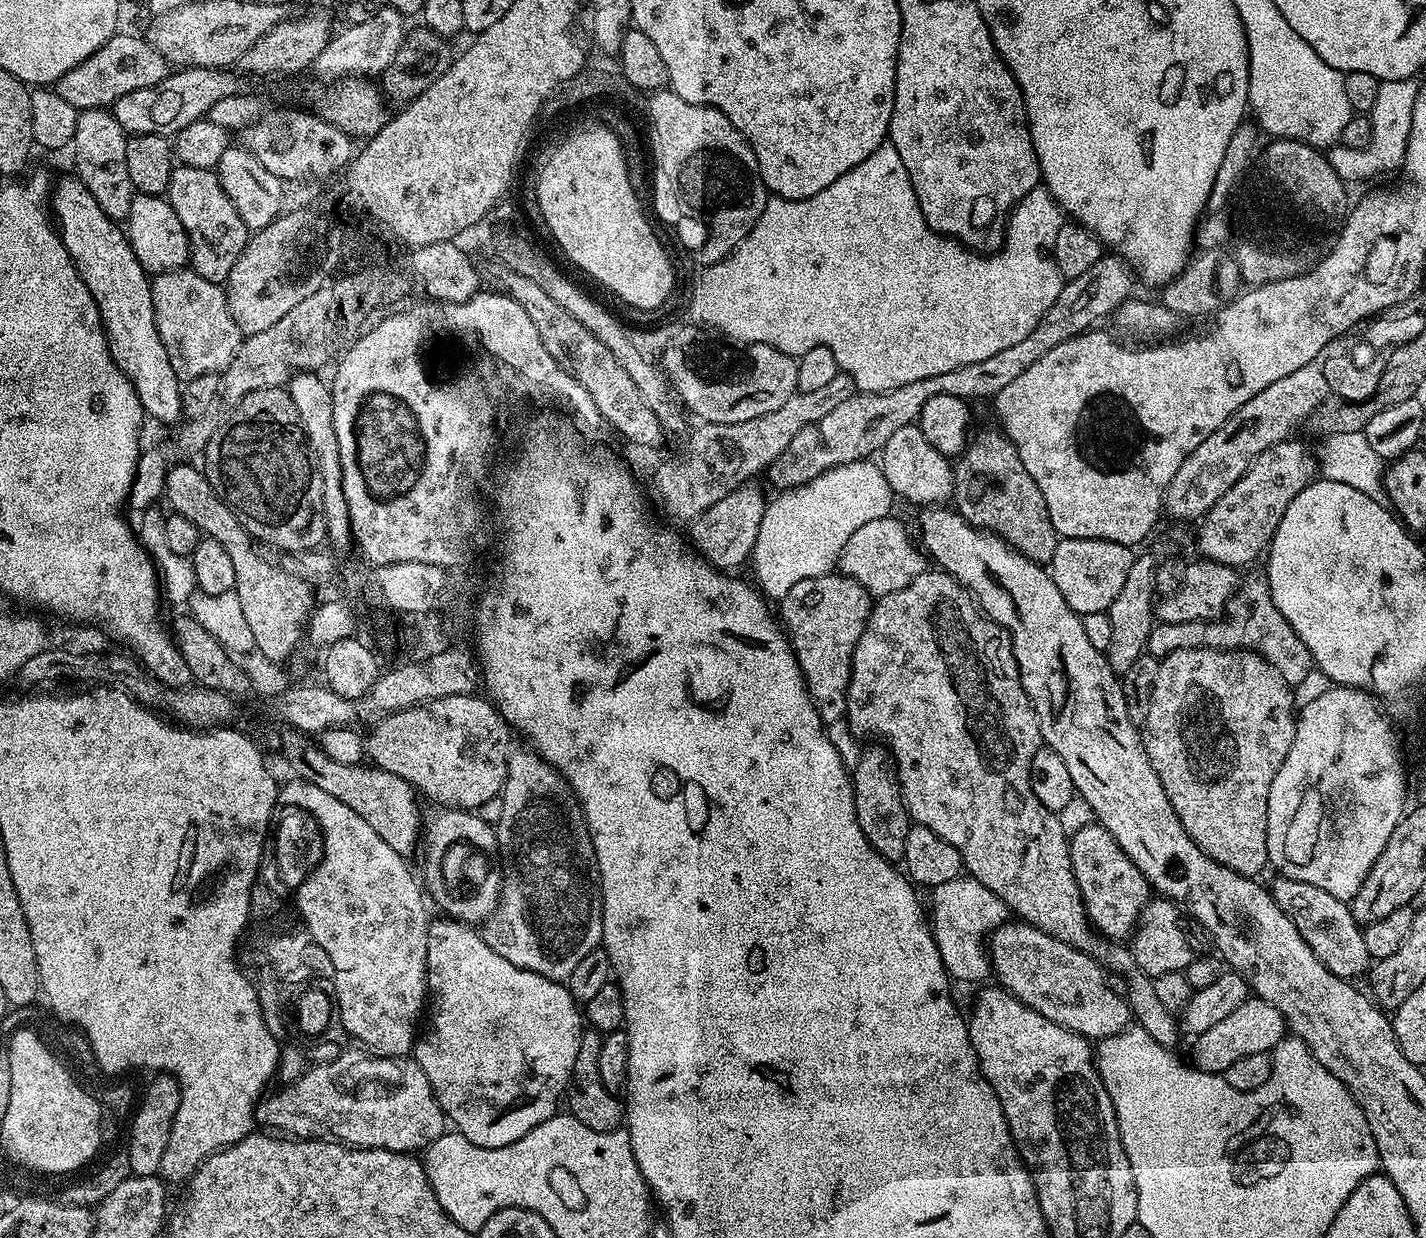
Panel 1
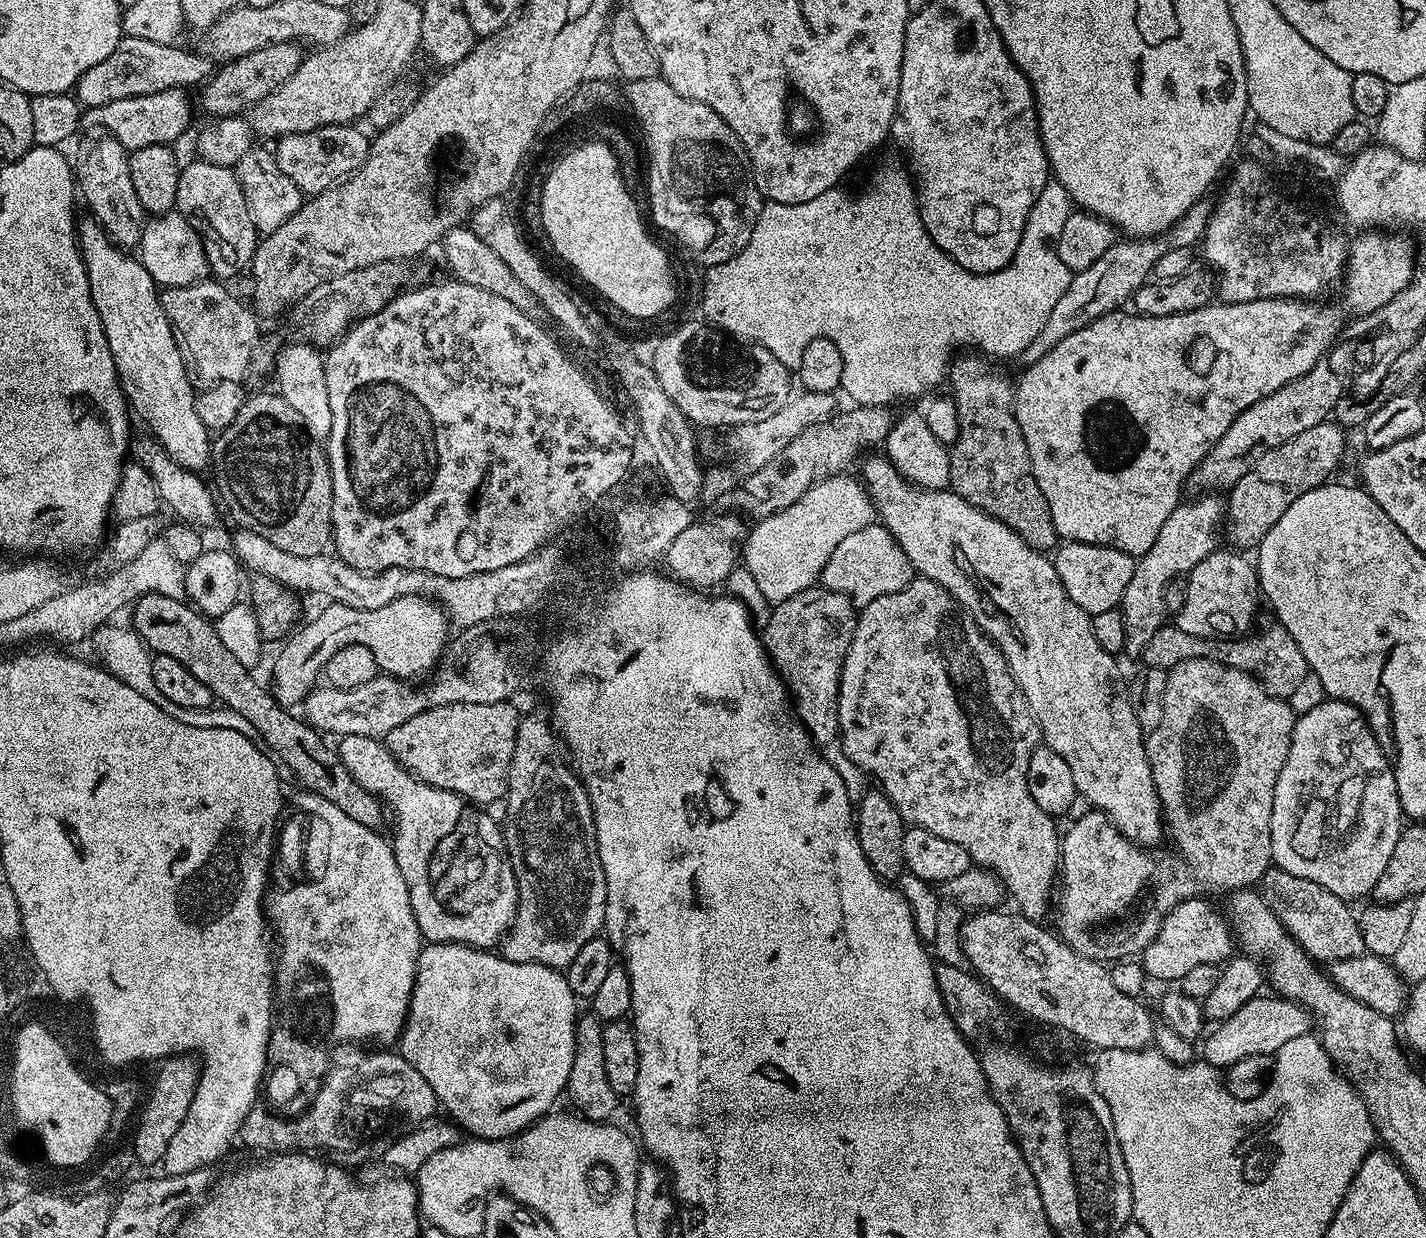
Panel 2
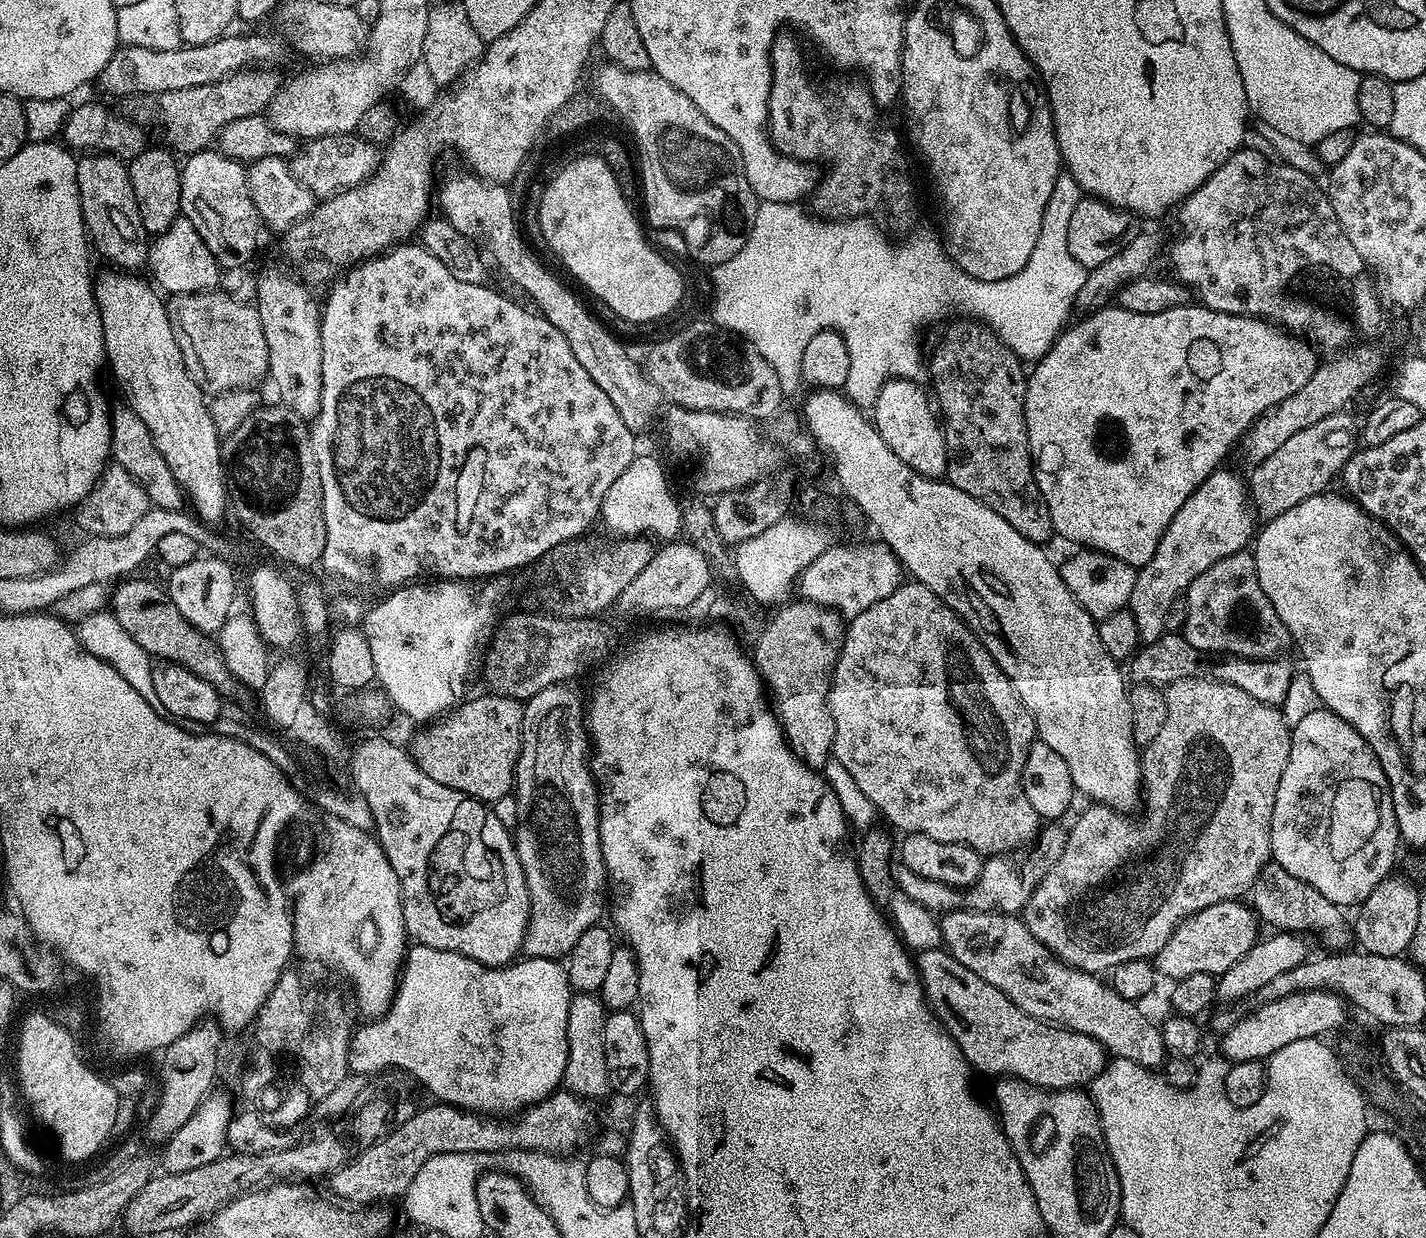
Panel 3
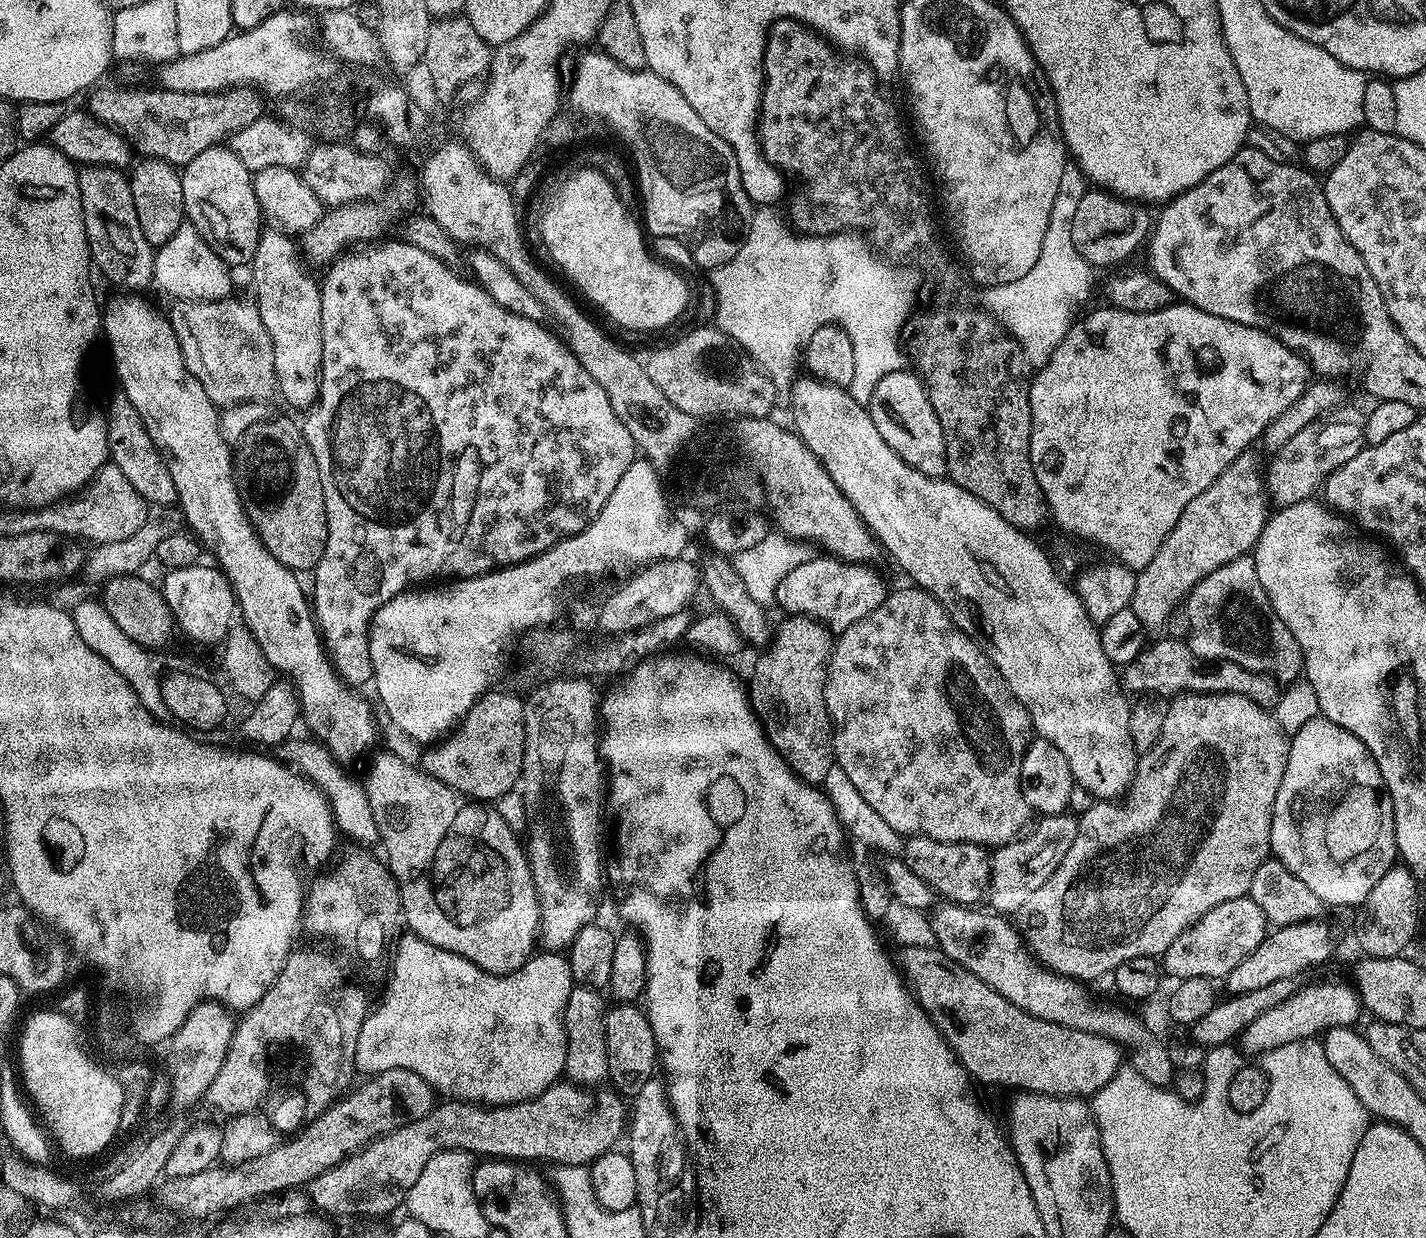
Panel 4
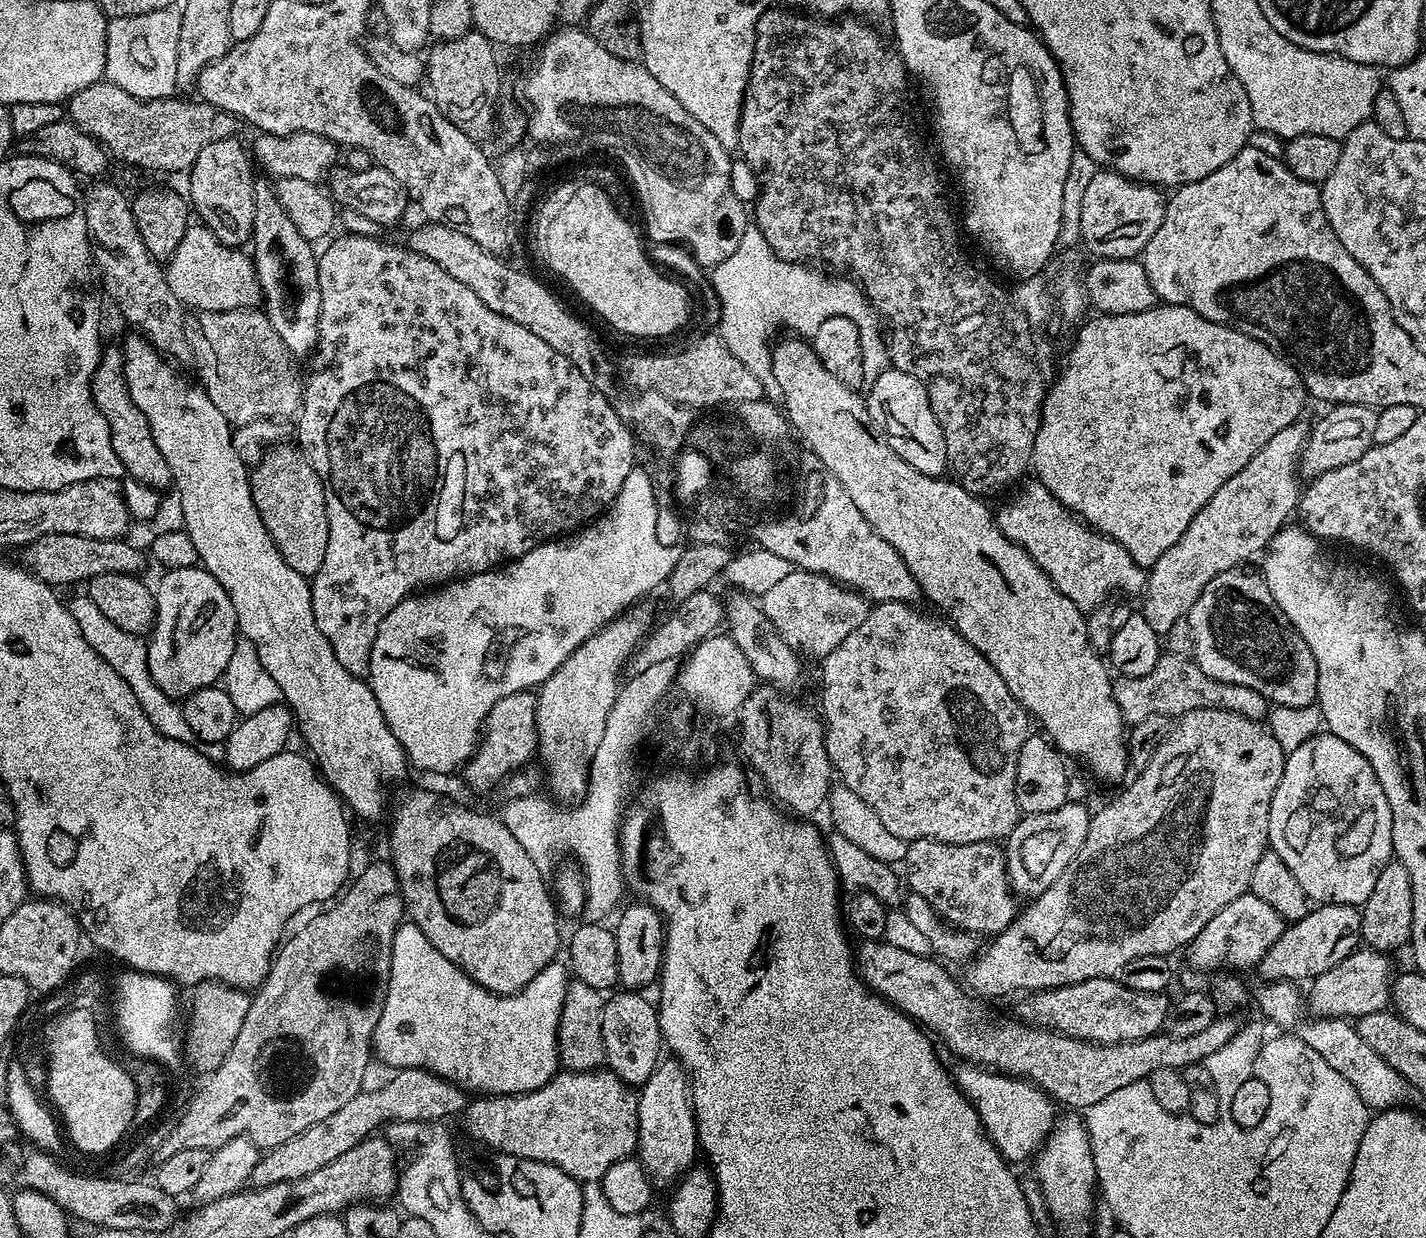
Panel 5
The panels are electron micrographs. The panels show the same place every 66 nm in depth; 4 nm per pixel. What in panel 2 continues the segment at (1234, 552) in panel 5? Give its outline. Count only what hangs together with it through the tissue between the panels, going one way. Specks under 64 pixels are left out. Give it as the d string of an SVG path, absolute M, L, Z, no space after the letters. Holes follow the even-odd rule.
M1204 494L1201 500L1193 504L1181 502L1166 518L1162 530L1158 530L1158 538L1154 538L1154 546L1146 550L1146 554L1136 560L1136 569L1130 578L1130 586L1126 586L1124 597L1120 600L1120 611L1124 616L1126 638L1124 652L1139 657L1143 653L1146 642L1154 638L1159 628L1165 627L1166 611L1163 604L1163 588L1171 579L1187 574L1198 562L1202 562L1211 552L1217 551L1216 523L1222 520L1222 504L1215 500L1215 495Z

